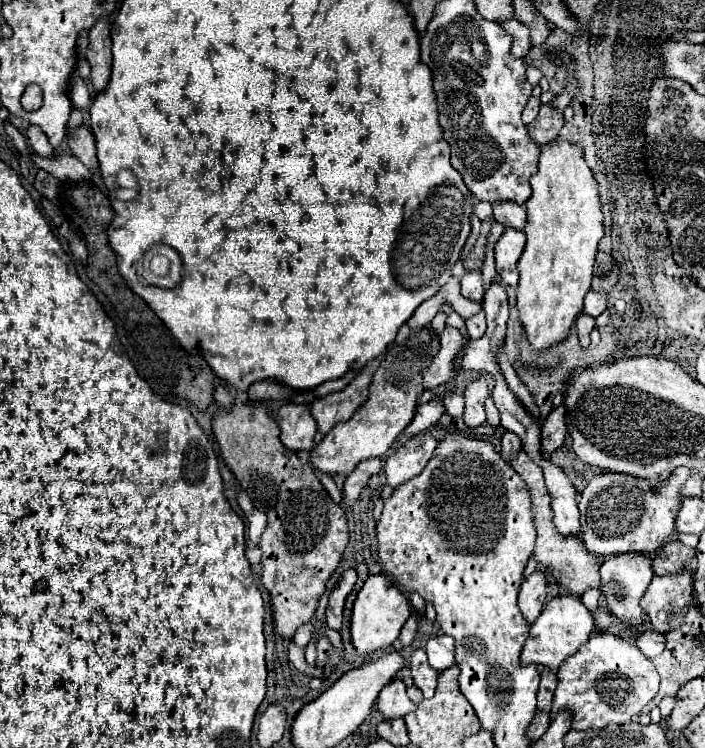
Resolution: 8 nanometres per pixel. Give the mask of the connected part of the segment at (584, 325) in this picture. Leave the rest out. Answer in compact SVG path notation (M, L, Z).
M586 312L578 314L576 318L576 330L578 330L578 338L580 338L580 346L588 348L590 344L590 330L594 328L594 318L590 318Z

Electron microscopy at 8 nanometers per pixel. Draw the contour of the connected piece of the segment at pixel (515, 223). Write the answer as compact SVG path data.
M494 202L492 204L492 216L496 222L504 224L506 228L522 230L526 224L526 210L524 206L518 206L514 202Z

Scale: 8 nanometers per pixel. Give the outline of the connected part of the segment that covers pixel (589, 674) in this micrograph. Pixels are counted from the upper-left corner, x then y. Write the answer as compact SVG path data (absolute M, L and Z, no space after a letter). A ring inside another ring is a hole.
M594 634L560 666L550 716L554 718L560 708L572 710L572 730L602 730L610 722L624 724L638 716L642 708L656 696L658 684L660 676L654 664L634 644L616 634Z

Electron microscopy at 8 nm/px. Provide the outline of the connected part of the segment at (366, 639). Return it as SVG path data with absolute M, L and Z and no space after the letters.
M386 574L368 576L364 582L352 610L352 644L360 654L370 654L374 650L386 650L398 636L406 620L410 618L410 602L406 594L396 586Z

